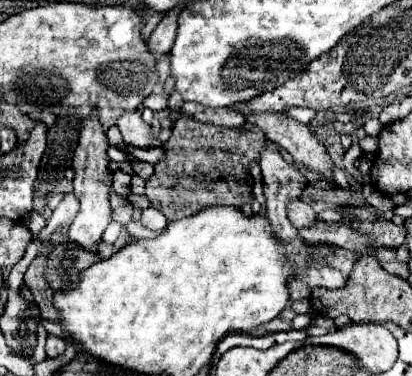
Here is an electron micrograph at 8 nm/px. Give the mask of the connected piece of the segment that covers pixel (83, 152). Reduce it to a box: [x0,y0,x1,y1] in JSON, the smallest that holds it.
[68,115,112,253]

